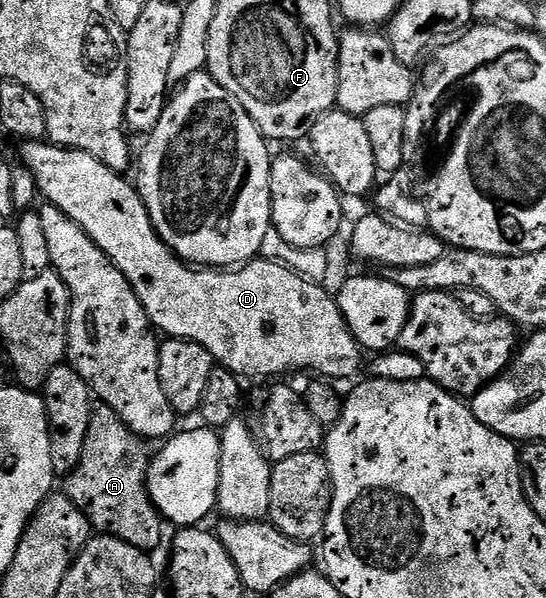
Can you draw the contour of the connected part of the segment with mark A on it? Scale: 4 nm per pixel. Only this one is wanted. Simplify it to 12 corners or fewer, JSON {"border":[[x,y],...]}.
{"border":[[92,405],[65,493],[92,531],[155,552],[144,439]]}

